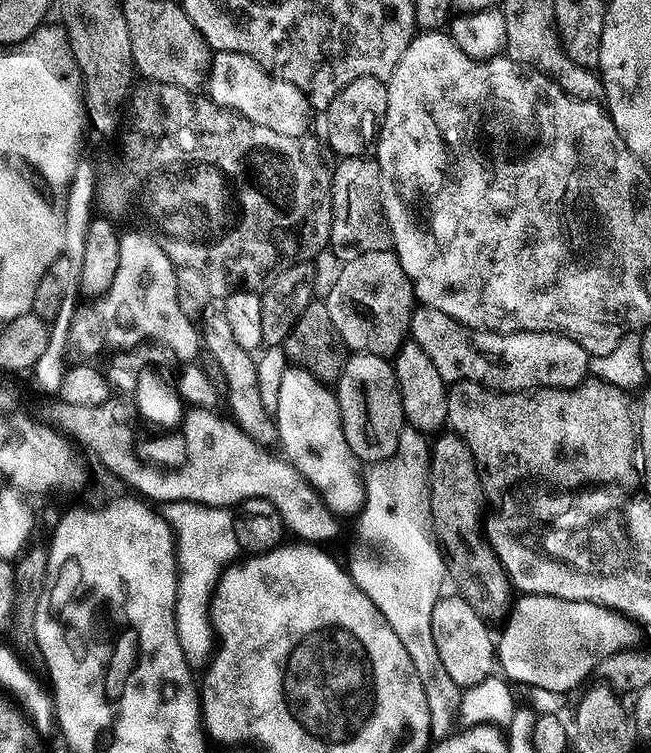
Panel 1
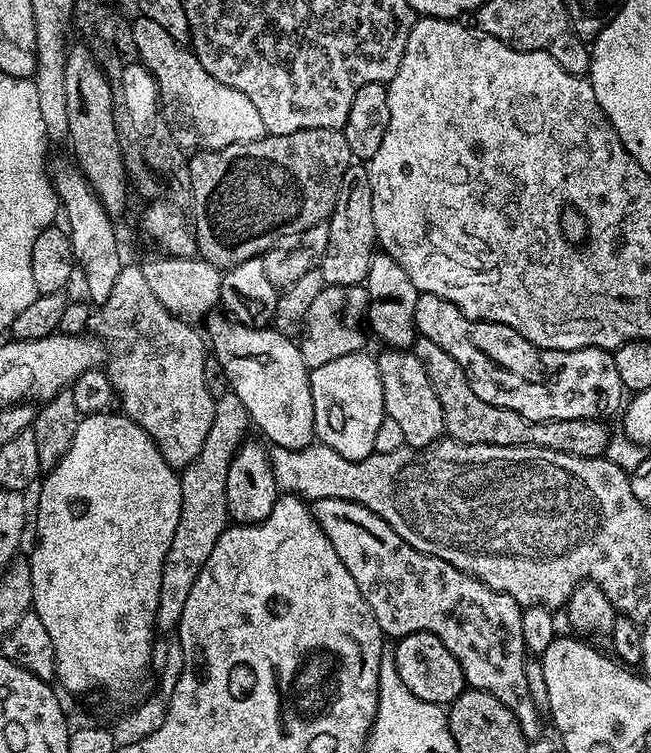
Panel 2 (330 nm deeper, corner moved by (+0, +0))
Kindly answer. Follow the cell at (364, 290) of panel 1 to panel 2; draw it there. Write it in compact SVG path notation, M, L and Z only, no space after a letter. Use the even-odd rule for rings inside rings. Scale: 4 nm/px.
M364 284L354 286L327 285L314 298L310 314L304 319L304 330L299 337L300 353L308 369L326 366L334 358L346 358L346 354L365 351L366 313L368 310L368 290Z

